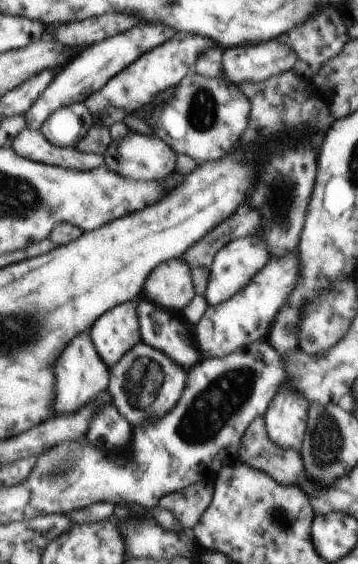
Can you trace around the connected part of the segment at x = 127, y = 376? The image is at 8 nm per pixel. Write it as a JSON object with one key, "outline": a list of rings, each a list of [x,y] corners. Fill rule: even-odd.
{"outline":[[[143,341],[110,369],[108,393],[114,407],[130,425],[142,425],[146,421],[162,417],[168,409],[174,407],[186,381],[184,369],[176,360]]]}

